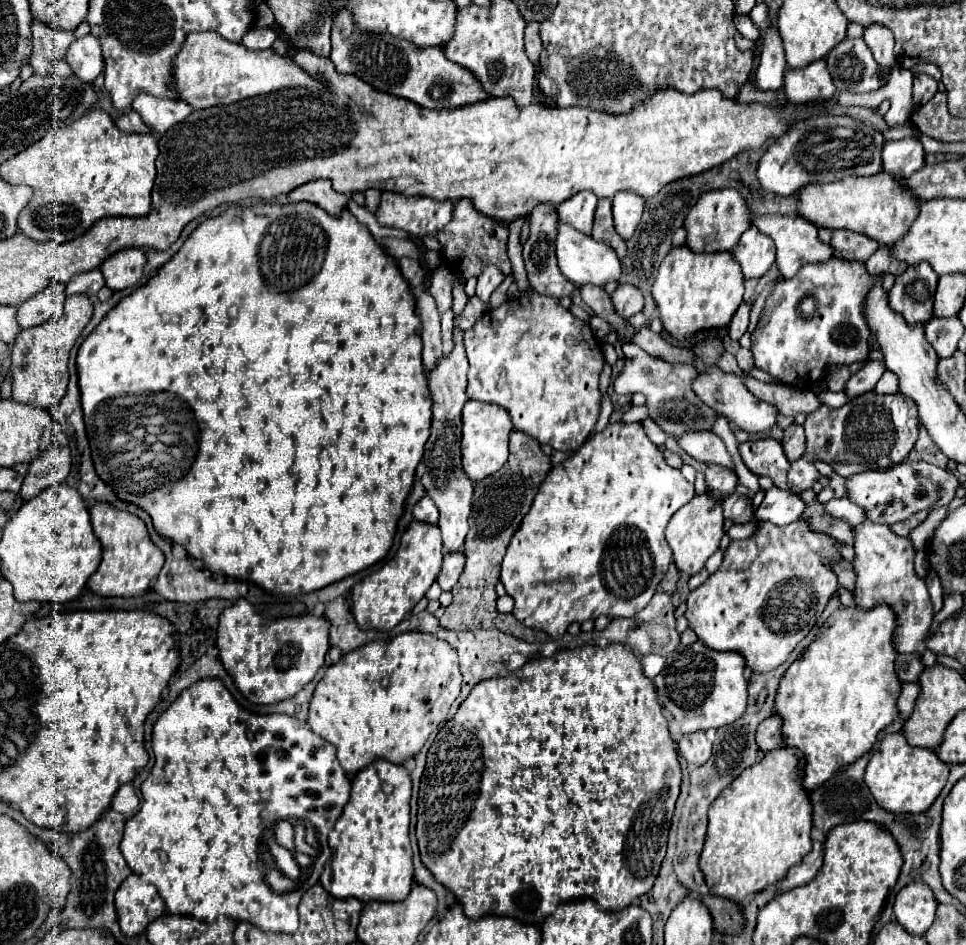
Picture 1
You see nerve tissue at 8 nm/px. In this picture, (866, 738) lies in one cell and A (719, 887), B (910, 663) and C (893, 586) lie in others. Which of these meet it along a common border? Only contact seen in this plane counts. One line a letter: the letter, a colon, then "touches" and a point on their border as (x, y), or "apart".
A: touches (803, 765)
B: touches (895, 669)
C: touches (896, 616)

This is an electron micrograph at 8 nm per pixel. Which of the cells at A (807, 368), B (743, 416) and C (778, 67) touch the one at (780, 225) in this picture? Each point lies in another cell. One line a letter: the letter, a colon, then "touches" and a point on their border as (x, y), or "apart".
A: touches (809, 264)
B: apart
C: apart

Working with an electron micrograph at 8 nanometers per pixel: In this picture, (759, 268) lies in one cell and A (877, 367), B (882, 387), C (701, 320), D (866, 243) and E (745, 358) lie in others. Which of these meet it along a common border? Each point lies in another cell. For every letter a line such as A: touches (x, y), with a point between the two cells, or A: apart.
A: apart
B: apart
C: touches (738, 264)
D: apart
E: apart

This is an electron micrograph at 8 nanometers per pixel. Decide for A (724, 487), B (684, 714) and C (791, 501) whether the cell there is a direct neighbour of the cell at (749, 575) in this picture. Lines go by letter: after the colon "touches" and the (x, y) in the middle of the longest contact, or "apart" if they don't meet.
A: apart
B: touches (724, 650)
C: touches (776, 523)

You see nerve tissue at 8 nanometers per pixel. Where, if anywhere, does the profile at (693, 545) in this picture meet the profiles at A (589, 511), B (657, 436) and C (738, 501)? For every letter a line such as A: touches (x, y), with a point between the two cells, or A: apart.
A: touches (667, 524)
B: apart
C: touches (722, 509)

